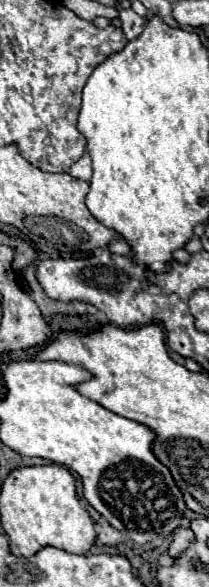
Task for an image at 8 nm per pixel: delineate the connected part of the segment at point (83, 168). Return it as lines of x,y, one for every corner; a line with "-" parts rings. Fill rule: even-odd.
84,154
76,164
70,166
70,176
78,178
78,180
90,180
92,166
90,166
90,156
88,154

